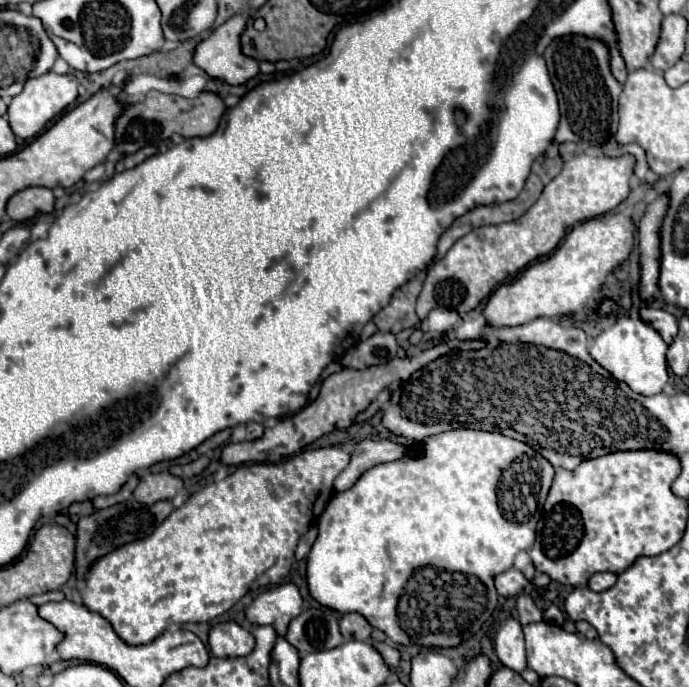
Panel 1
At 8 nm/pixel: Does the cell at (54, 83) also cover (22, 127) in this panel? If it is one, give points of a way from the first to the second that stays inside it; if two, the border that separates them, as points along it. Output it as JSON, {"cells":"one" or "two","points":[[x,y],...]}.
{"cells":"one","points":[[35,119]]}

